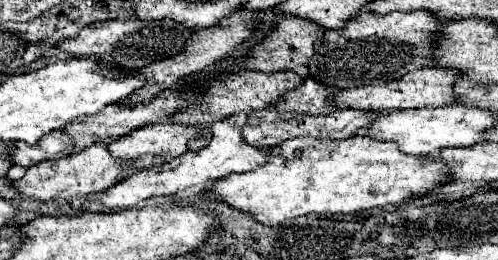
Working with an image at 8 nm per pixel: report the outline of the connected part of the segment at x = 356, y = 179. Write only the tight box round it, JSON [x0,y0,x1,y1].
[207,136,447,226]

